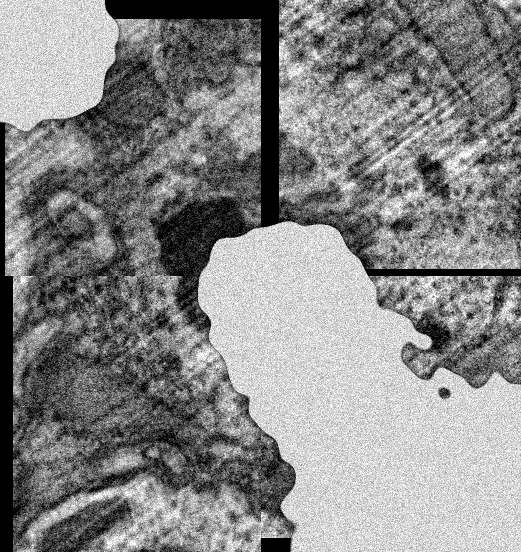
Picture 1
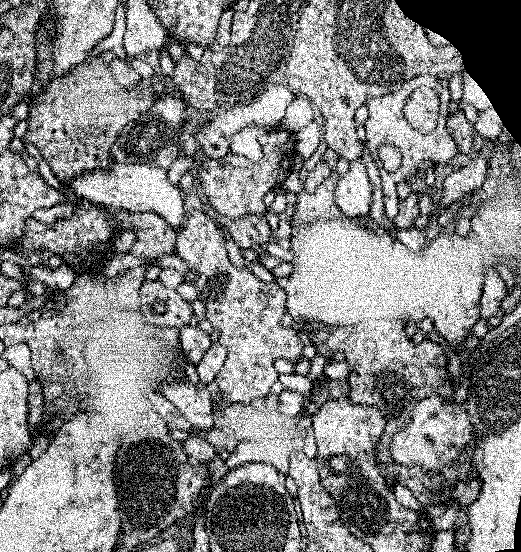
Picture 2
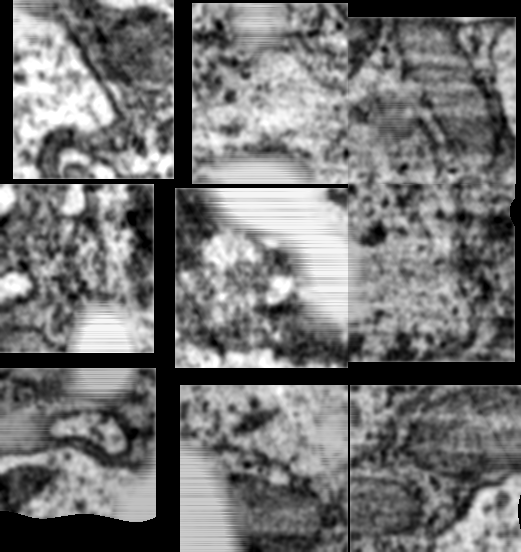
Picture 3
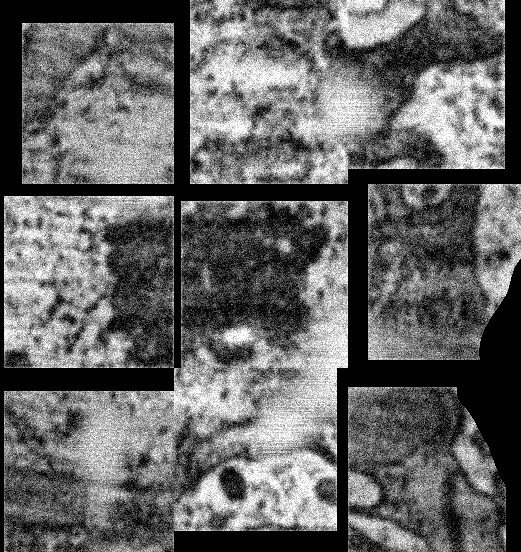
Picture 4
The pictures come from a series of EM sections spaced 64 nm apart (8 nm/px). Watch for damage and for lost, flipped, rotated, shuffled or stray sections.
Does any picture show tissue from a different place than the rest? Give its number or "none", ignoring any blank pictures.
2

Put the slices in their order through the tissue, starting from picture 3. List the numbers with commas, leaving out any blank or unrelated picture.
3, 1, 4

